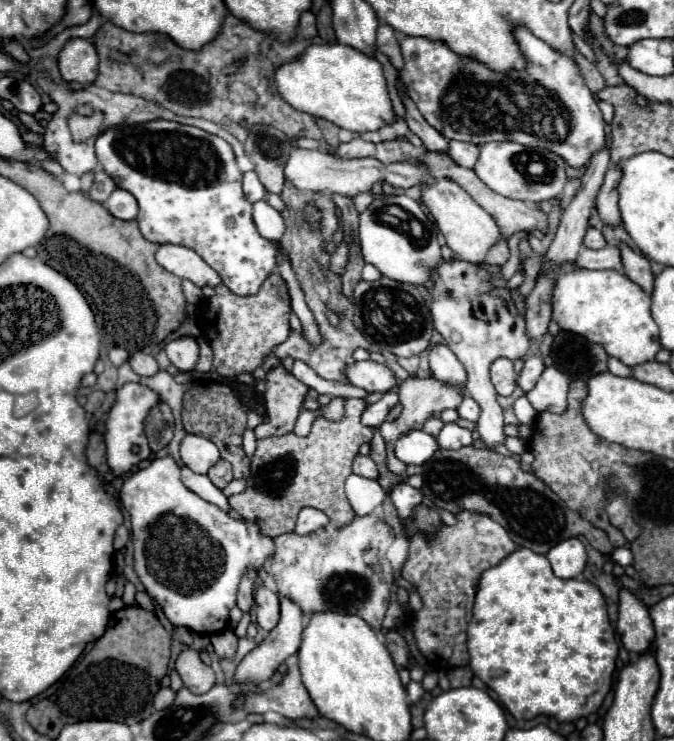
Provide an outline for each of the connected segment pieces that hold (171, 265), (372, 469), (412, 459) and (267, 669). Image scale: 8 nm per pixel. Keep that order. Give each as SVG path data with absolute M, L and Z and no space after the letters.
M163 244L163 246L159 246L155 260L167 272L179 276L181 280L191 280L199 288L203 288L203 286L215 288L221 282L219 274L191 248L175 246L175 244Z
M357 454L357 456L355 456L353 472L359 474L359 476L363 476L363 478L369 478L369 480L375 480L375 478L379 476L373 458L371 458L371 456L363 456L363 454Z
M411 430L397 442L395 456L405 464L425 464L433 458L437 450L439 450L439 442L435 440L435 436L423 430Z
M281 598L281 620L279 620L279 624L275 626L275 630L269 632L269 636L253 652L249 652L241 660L241 664L237 666L237 672L235 672L235 682L243 684L247 680L253 680L255 684L259 684L259 682L269 680L281 662L285 662L289 656L297 654L297 650L301 646L303 628L305 628L305 620L303 620L303 612L301 612L299 604L295 604L291 598Z

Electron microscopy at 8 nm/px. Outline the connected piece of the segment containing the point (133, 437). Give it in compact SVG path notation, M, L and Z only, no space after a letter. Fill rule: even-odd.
M127 382L121 388L115 390L115 402L107 414L105 422L105 444L107 444L107 464L115 476L127 474L135 464L141 460L147 460L151 456L151 448L147 444L147 438L143 434L143 420L149 414L151 408L155 408L161 402L159 394L151 390L149 386L137 384L137 382ZM139 446L139 454L133 454L131 448Z

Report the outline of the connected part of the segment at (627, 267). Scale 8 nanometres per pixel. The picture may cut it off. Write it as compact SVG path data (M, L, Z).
M619 242L617 248L621 250L621 264L623 264L623 272L629 280L633 280L635 284L639 284L647 294L653 294L653 282L655 282L655 276L651 272L651 264L649 260L631 250L625 242Z

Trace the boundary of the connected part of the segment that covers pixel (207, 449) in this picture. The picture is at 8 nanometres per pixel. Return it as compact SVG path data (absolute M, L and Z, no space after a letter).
M187 434L181 440L181 460L193 472L207 474L207 470L219 460L219 450L211 440L203 436Z

